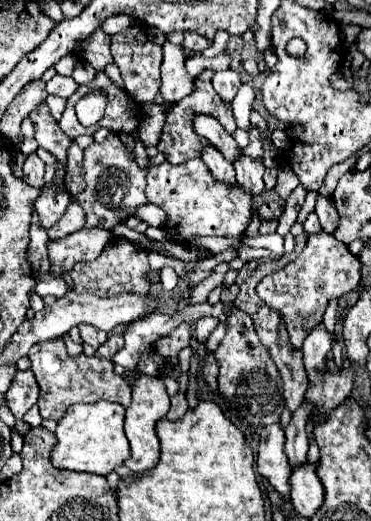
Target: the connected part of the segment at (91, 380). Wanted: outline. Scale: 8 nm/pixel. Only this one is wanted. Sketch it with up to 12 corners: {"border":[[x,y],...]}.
{"border":[[61,337],[33,345],[39,413],[73,403],[131,403],[113,361],[69,357]]}

